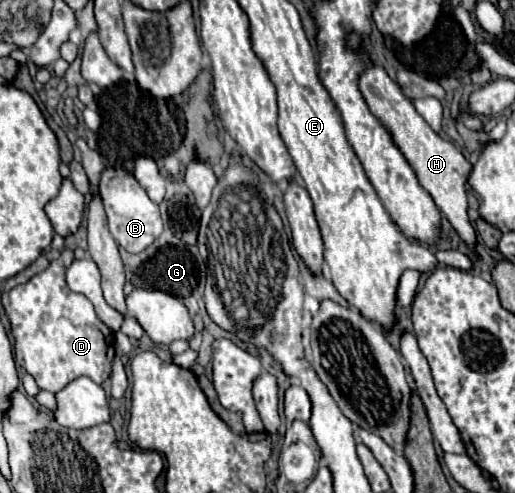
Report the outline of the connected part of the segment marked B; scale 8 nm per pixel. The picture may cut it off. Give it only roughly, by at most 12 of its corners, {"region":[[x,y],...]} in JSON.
{"region":[[107,167],[99,195],[127,253],[161,235],[159,205],[129,171]]}

